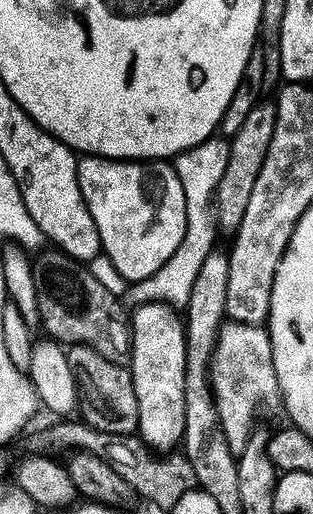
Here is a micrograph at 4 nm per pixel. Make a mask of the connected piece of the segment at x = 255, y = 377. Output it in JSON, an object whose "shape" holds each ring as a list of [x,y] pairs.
{"shape":[[[226,326],[217,341],[217,348],[214,349],[213,361],[209,364],[209,382],[213,384],[213,399],[217,403],[219,421],[223,425],[229,448],[234,453],[240,453],[253,436],[253,422],[257,419],[261,403],[281,398],[268,330],[264,326]]]}

